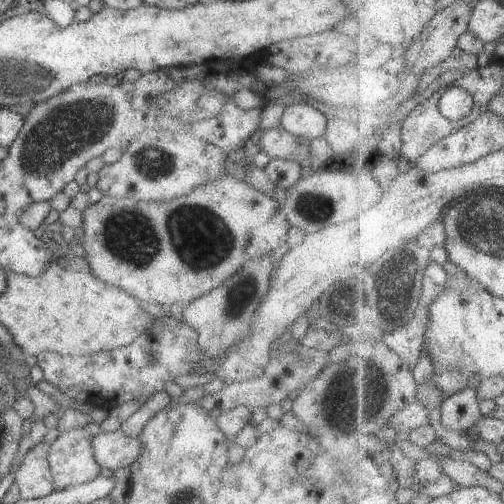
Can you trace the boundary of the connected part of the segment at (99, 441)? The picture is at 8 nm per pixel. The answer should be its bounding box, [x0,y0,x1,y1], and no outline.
[91,431,141,471]

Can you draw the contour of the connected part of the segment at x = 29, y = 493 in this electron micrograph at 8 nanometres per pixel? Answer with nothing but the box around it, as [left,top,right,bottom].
[13,440,53,499]

